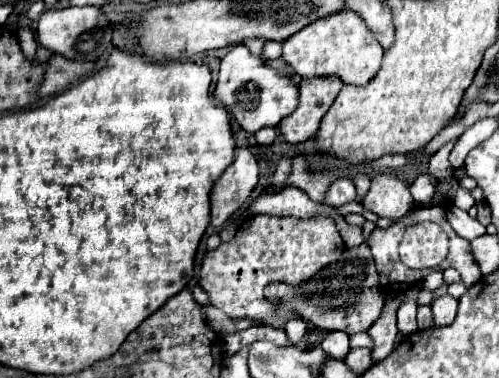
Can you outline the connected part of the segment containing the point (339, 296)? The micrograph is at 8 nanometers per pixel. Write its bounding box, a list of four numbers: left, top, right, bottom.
[265,244,383,334]

